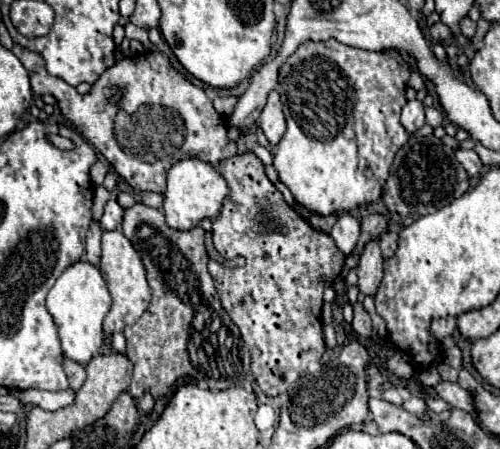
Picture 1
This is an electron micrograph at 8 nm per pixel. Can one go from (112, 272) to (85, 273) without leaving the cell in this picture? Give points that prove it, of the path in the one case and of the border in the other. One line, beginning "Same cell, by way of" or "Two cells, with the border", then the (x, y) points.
Two cells, with the border (99, 267), (112, 298), (111, 309), (105, 316), (102, 325), (105, 335)

